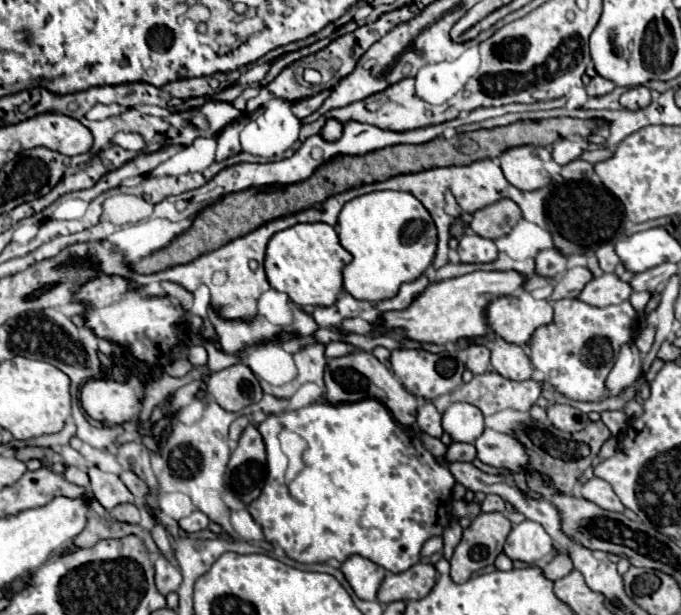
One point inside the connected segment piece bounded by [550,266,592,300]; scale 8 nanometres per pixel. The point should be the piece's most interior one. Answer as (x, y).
(569, 286)

